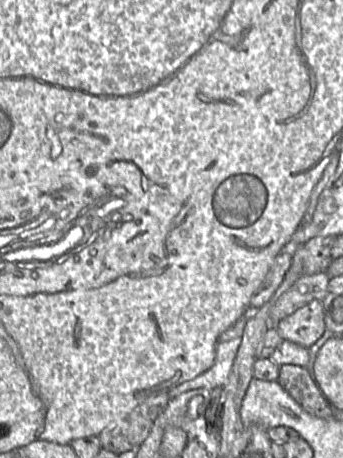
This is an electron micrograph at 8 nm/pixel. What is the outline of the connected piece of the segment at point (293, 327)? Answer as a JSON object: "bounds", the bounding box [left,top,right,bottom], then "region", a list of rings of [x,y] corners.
{"bounds":[275,300,326,349],"region":[[[312,300],[280,320],[275,327],[284,340],[308,349],[326,330],[322,301]]]}

